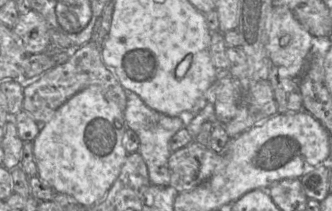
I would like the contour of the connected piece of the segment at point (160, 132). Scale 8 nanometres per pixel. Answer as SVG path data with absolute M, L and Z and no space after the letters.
M126 91L127 104L124 117L128 130L133 130L140 140L138 153L143 157L149 173L152 185L169 186L170 170L168 160L171 155L169 142L172 136L184 127L183 120L178 117L170 117L148 107L134 92Z

